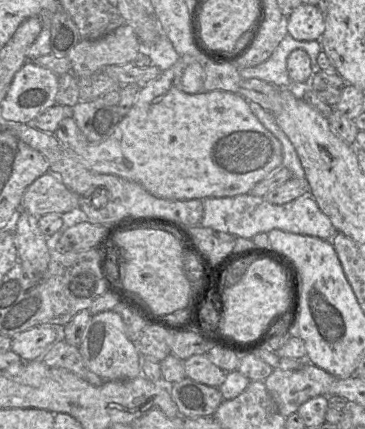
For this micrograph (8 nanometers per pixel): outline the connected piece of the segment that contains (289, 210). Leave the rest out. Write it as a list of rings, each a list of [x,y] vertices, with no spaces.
[[[251,194],[205,198],[203,199],[203,209],[203,217],[199,223],[201,227],[247,239],[252,239],[258,233],[268,234],[273,229],[314,236],[323,240],[330,240],[338,233],[311,195],[301,196],[282,205],[272,204],[264,197]]]

